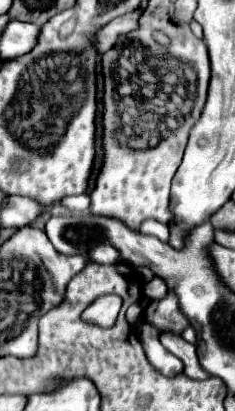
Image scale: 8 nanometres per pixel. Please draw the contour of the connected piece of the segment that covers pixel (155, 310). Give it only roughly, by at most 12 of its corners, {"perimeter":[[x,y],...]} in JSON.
{"perimeter":[[176,295],[152,301],[144,317],[160,331],[182,333],[190,323]]}

